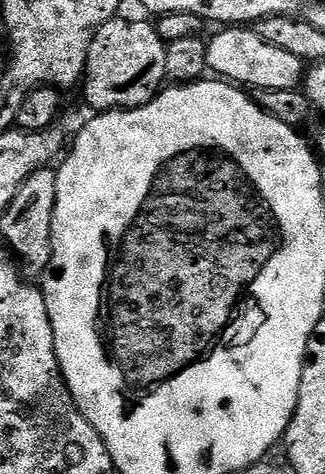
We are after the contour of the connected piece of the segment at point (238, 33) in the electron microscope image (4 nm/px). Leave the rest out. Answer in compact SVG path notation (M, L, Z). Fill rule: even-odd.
M225 27L207 41L206 63L218 78L250 90L296 89L303 81L303 62L291 51L267 43L253 27Z

